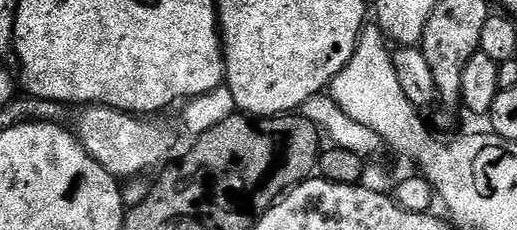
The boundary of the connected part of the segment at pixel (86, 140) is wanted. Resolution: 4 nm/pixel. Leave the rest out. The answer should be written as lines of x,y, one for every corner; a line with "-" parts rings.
90,105
80,111
83,112
77,126
79,142
108,173
120,180
126,181
130,175
139,175
150,167
158,168
175,143
174,129
167,123
158,123
158,118
136,117
125,111
114,111
111,107

